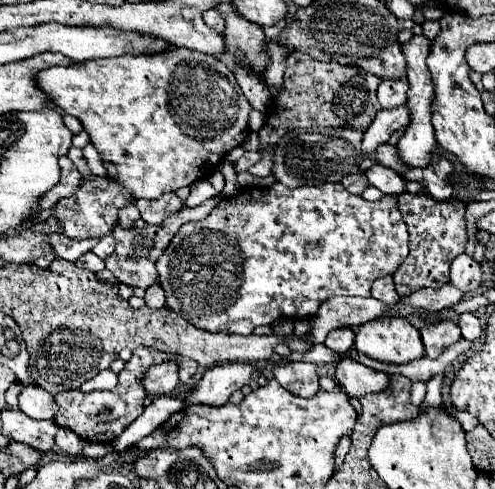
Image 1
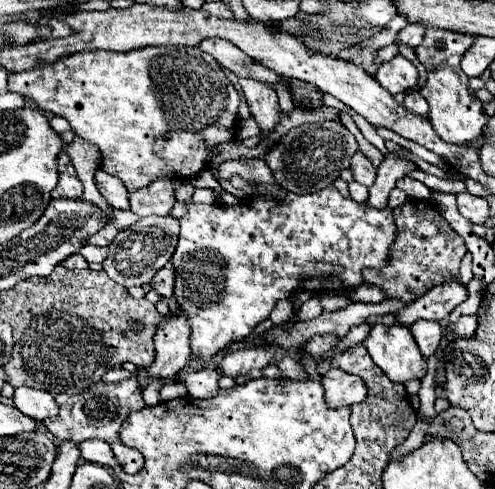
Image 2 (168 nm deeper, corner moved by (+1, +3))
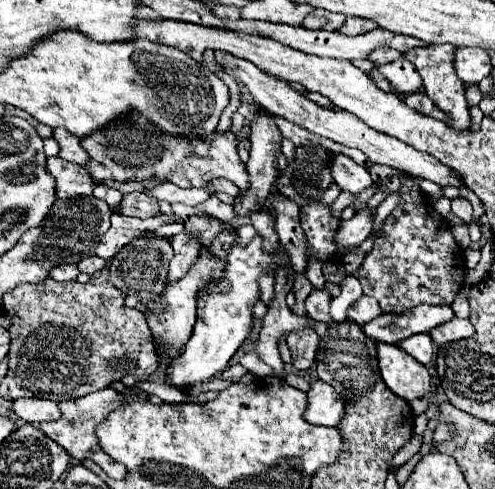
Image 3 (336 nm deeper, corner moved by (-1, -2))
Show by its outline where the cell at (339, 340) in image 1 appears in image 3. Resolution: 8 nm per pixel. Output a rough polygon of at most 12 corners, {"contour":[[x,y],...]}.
{"contour":[[313,329],[287,341],[293,367],[315,363],[319,339]]}

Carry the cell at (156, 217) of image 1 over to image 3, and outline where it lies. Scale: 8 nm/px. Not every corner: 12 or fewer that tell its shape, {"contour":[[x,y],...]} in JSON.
{"contour":[[137,191],[123,197],[119,213],[129,217],[155,217],[159,201]]}

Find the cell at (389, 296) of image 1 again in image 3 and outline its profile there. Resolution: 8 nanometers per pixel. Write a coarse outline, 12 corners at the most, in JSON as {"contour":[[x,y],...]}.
{"contour":[[367,295],[349,307],[349,319],[363,323],[379,317],[379,309],[373,297]]}

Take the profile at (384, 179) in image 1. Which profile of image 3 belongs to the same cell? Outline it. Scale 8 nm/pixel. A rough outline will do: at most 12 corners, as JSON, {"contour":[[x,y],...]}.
{"contour":[[335,155],[333,181],[361,193],[373,185],[369,171],[347,155]]}

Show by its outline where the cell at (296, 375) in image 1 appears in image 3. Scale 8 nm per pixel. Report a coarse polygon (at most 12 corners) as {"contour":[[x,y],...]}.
{"contour":[[451,305],[383,313],[363,325],[367,337],[399,343],[455,317]]}

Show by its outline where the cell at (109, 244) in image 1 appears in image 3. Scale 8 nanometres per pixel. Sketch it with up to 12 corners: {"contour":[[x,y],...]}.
{"contour":[[89,255],[77,263],[81,273],[101,271],[107,261],[99,255]]}

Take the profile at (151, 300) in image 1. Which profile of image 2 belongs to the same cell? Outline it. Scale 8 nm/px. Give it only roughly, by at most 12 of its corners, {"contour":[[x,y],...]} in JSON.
{"contour":[[165,264],[153,278],[151,288],[163,298],[173,298],[175,268]]}

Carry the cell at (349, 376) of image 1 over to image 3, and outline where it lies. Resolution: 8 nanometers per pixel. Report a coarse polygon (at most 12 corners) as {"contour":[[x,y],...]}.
{"contour":[[325,381],[307,391],[307,421],[335,427],[345,401]]}

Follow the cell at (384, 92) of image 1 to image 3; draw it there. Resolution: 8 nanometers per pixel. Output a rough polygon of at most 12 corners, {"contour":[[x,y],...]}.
{"contour":[[407,59],[379,65],[393,91],[405,97],[423,87]]}

